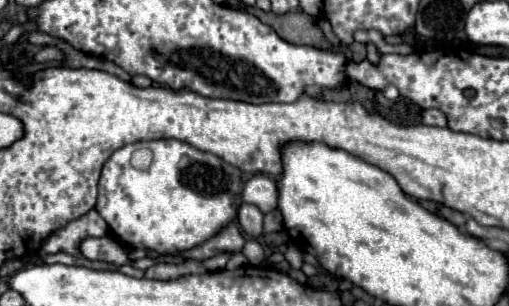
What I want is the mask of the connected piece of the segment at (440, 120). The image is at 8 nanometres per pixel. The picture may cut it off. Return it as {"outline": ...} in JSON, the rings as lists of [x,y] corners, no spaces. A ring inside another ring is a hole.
{"outline":[[[426,109],[424,113],[422,113],[422,121],[426,123],[426,125],[438,125],[438,127],[446,127],[446,117],[444,117],[444,113],[442,111],[438,111],[438,109]]]}

